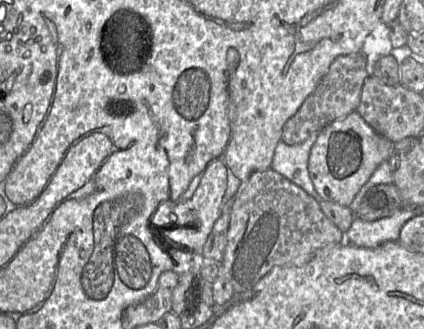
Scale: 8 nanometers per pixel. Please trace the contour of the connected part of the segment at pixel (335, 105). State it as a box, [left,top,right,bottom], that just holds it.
[281,51,369,145]

